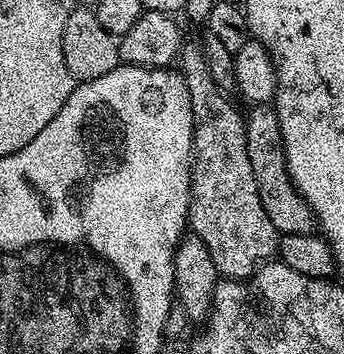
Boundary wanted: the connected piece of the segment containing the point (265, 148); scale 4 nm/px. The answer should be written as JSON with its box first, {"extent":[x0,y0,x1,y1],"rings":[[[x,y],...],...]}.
{"extent":[244,103,314,235],"rings":[[[256,103],[251,106],[252,110],[247,110],[244,118],[246,127],[246,151],[250,155],[250,167],[254,167],[254,179],[258,183],[258,195],[262,199],[262,208],[266,211],[270,223],[274,223],[277,234],[280,235],[302,235],[313,232],[314,218],[312,208],[297,193],[294,183],[288,174],[286,167],[286,155],[284,154],[284,144],[282,143],[282,131],[278,123],[278,115],[275,108],[268,103]]]}

